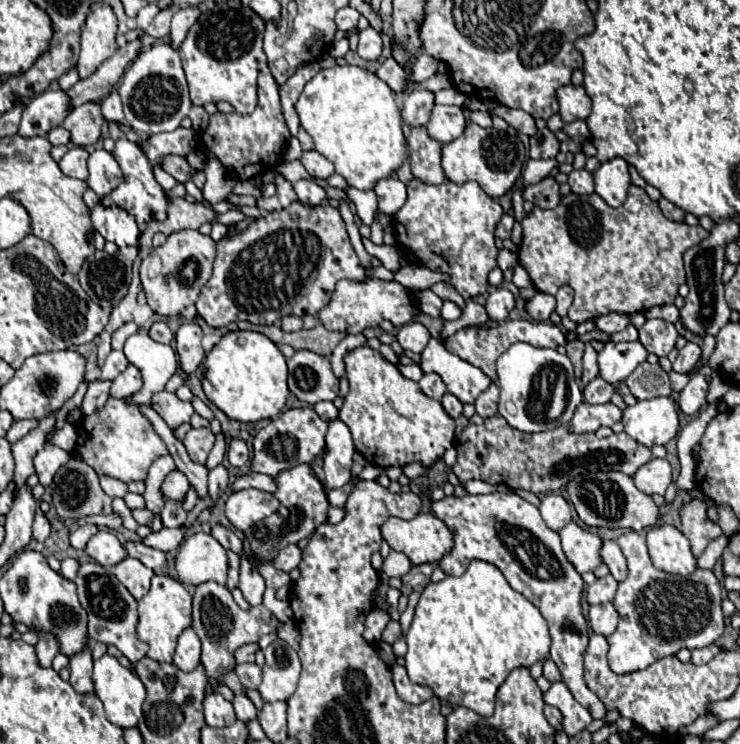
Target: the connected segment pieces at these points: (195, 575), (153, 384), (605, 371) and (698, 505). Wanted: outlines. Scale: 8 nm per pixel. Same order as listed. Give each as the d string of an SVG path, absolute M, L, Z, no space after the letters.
M195 533L191 537L187 537L181 545L179 551L175 555L175 571L177 571L177 579L181 583L187 585L201 585L207 581L215 581L219 585L225 585L227 581L227 551L225 547L213 539L209 533Z
M141 331L125 341L123 353L143 375L143 387L127 401L132 404L151 403L151 397L163 391L167 379L177 371L175 351L165 343L155 343L145 331Z
M621 341L621 343L605 343L601 353L597 355L599 375L607 383L621 383L629 377L631 371L643 361L647 361L647 349L641 345L641 341Z
M691 499L679 509L681 531L691 541L691 553L699 557L705 547L723 535L721 527L715 521L707 519L707 503L703 499Z

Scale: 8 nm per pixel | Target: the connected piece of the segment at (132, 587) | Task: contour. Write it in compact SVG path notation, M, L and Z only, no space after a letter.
M123 559L121 563L111 567L111 573L127 587L127 591L135 597L141 599L149 591L149 581L155 575L149 567L145 567L139 559Z

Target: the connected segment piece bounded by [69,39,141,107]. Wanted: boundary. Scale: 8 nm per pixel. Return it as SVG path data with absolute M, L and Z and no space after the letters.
M141 39L129 41L125 47L119 47L113 57L105 59L103 65L91 77L77 81L69 89L71 105L79 107L87 101L105 99L111 93L111 89L119 83L125 67L139 55L139 49L141 49Z

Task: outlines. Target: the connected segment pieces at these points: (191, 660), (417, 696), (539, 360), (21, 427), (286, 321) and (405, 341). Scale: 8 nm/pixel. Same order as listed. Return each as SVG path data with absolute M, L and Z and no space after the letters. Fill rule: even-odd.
M189 627L177 639L177 649L175 649L175 655L173 655L173 665L179 667L181 671L193 671L199 665L199 655L201 655L199 637Z
M393 665L391 671L393 671L393 681L395 681L397 695L399 695L399 699L403 699L405 703L419 705L419 703L425 703L427 699L433 697L433 691L431 691L429 687L417 685L417 683L411 683L411 681L409 681L405 667Z
M515 343L497 359L497 375L499 375L497 385L501 387L499 413L507 419L511 427L525 433L539 433L539 431L555 429L559 425L567 425L571 421L575 407L583 401L569 357L557 353L555 349L539 349L539 347L531 347L529 343ZM557 385L565 385L567 403L563 413L551 419L549 409L553 401L553 389Z
M25 419L25 421L15 421L13 425L11 425L11 429L7 431L7 435L5 435L5 439L9 441L9 443L15 443L15 441L19 441L23 435L27 435L33 427L37 427L37 421L33 421L33 419Z
M285 315L281 319L281 329L283 331L299 331L303 327L303 319L295 317L295 315Z
M411 321L407 325L403 325L397 333L397 341L399 345L405 349L405 351L411 351L411 353L421 353L423 347L427 345L429 341L429 331L417 323L417 321Z

